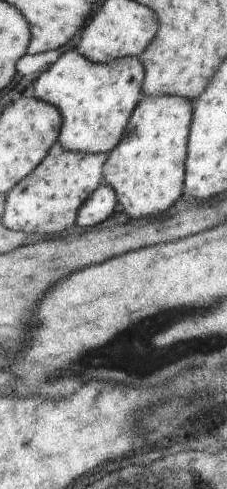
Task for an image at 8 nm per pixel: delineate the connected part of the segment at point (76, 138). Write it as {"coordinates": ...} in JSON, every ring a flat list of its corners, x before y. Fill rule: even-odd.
{"coordinates":[[76,49,59,59,33,83,36,99,54,105,62,115,57,143,67,151,107,154,119,145,127,122,142,98,144,67,137,56,93,63]]}

